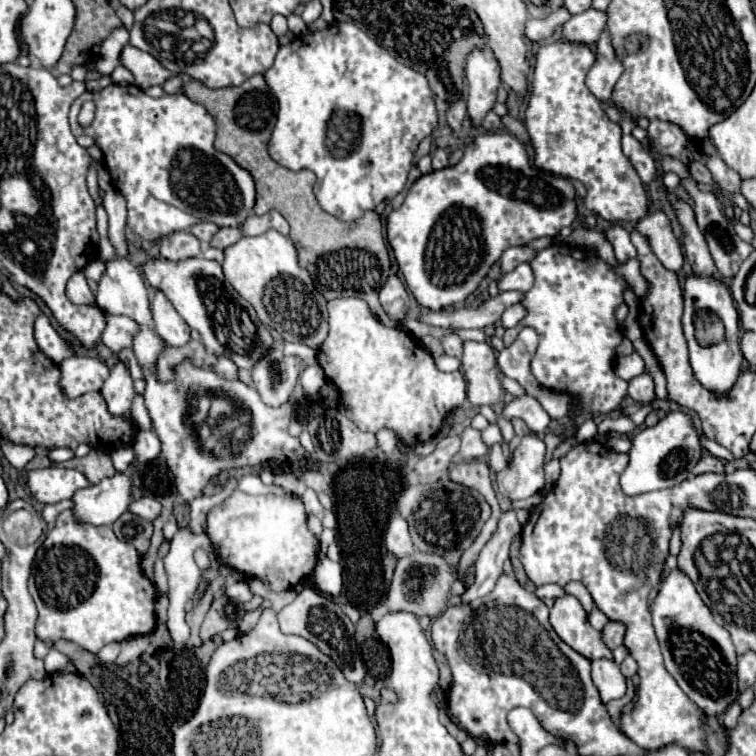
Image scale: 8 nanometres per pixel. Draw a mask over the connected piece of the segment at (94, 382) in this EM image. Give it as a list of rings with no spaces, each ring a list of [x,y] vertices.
[[[73,356],[59,364],[61,370],[61,390],[67,398],[77,398],[87,392],[99,392],[105,378],[109,378],[109,368],[91,356]]]

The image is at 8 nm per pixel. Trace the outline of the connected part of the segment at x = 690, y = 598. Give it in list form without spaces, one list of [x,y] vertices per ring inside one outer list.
[[[669,572],[659,588],[659,596],[651,604],[653,614],[653,628],[661,646],[661,654],[665,658],[665,668],[669,674],[677,680],[681,690],[707,714],[707,716],[719,716],[723,714],[739,696],[737,690],[737,652],[729,638],[729,632],[723,626],[717,626],[713,622],[713,616],[709,614],[709,608],[701,602],[693,582],[681,572]]]

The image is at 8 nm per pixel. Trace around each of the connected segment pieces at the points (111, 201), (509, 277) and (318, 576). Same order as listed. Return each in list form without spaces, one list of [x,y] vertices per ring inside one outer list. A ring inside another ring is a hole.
[[[109,190],[103,196],[103,208],[109,214],[109,242],[115,248],[115,254],[119,258],[127,258],[129,246],[125,238],[125,220],[127,220],[127,208],[125,198],[117,190]]]
[[[519,264],[515,270],[503,274],[503,278],[499,280],[499,292],[507,292],[507,290],[523,290],[527,292],[533,286],[533,270],[529,264]]]
[[[327,556],[319,558],[319,562],[315,566],[315,580],[317,580],[317,588],[321,592],[337,596],[341,592],[341,586],[343,586],[341,566],[337,562],[331,562]]]

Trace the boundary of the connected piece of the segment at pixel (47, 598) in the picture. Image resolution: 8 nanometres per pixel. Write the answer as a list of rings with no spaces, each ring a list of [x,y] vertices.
[[[71,510],[61,512],[55,528],[37,550],[29,578],[29,592],[39,610],[37,638],[49,648],[57,640],[71,640],[97,654],[105,644],[151,634],[157,590],[143,576],[139,562],[139,552],[117,540],[111,526],[77,524]]]

